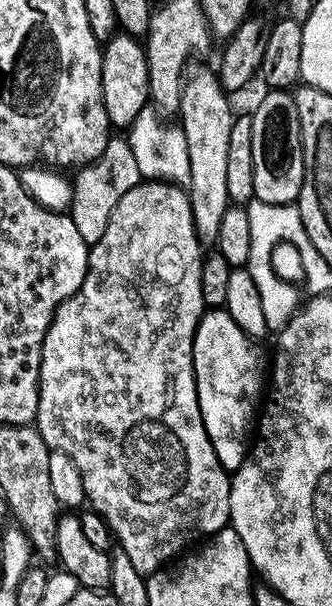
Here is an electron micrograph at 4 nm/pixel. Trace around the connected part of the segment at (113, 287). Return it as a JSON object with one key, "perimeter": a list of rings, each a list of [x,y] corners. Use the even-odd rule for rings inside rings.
{"perimeter":[[[141,180],[133,188],[129,188],[125,196],[121,196],[117,208],[113,208],[113,216],[109,216],[109,224],[105,227],[101,240],[89,247],[85,280],[74,296],[67,298],[55,309],[41,348],[39,399],[34,425],[38,426],[47,446],[52,450],[65,452],[65,456],[69,456],[69,460],[77,464],[77,472],[81,472],[90,509],[107,521],[118,549],[123,550],[125,556],[129,556],[133,568],[137,568],[137,572],[145,576],[155,570],[162,570],[172,560],[178,559],[192,545],[190,542],[194,538],[202,539],[204,536],[216,534],[231,520],[231,480],[221,460],[217,460],[217,452],[213,452],[213,444],[205,432],[193,368],[193,340],[197,324],[205,313],[201,296],[201,268],[204,257],[204,247],[195,234],[190,193],[174,182]]]}

